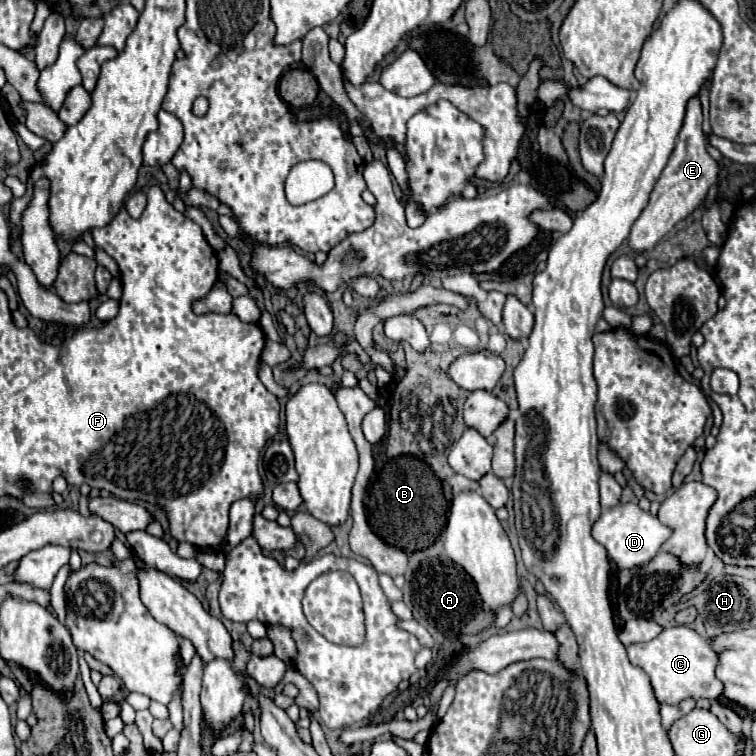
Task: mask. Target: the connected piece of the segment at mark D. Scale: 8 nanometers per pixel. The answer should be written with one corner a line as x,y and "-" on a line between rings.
620,503
600,515
600,519
592,527
592,535
598,543
602,543
618,569
634,569
638,565
648,563
662,547
662,543
672,535
672,529
650,511
640,509
638,503

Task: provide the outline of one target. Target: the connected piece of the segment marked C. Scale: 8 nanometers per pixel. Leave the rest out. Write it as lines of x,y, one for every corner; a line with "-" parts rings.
690,627
664,629
656,639
628,647
628,659
650,677
658,703
678,705
684,699
718,699
724,693
724,685
714,675
718,653
712,647
712,639
698,635

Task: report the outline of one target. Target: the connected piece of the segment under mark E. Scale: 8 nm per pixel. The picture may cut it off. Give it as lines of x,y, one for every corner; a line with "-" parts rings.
690,99
684,125
678,135
678,143
660,175
656,181
656,187
650,193
650,201
632,225
632,231
628,235
628,247
632,251
652,251
658,241
686,215
690,215
702,199
706,199
708,189
716,183
718,179
718,163
708,155
706,151
706,141
702,133
702,107
698,99

